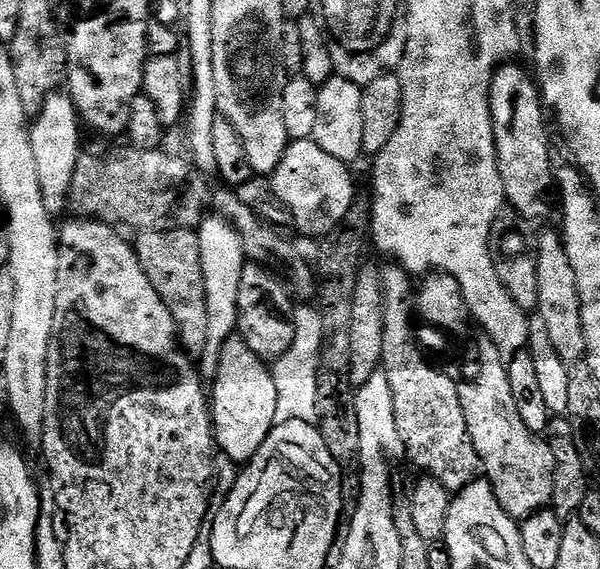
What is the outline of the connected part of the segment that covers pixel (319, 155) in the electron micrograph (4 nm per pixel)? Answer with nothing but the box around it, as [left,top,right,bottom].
[271,140,355,235]

